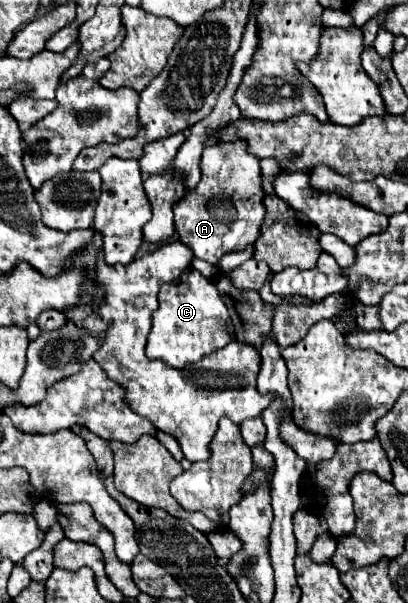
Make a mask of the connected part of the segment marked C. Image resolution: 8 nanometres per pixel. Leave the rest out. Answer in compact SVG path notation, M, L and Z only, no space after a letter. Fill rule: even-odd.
M188 266L174 282L160 288L158 302L160 308L152 314L152 330L146 344L146 356L150 360L162 360L172 368L184 368L186 362L196 362L208 352L236 342L232 320L216 286L192 266Z

